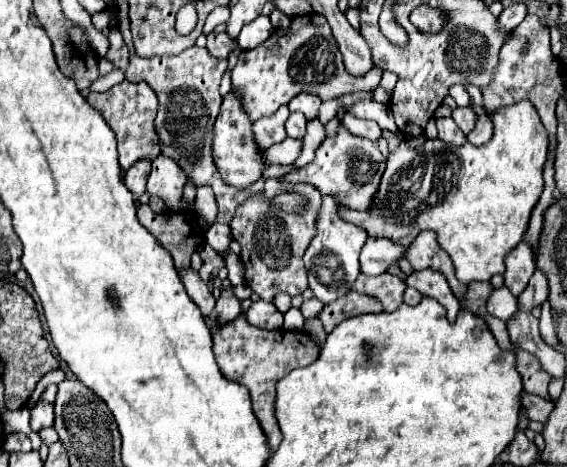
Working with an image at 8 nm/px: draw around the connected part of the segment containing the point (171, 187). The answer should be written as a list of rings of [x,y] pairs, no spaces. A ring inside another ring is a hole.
[[[161,154],[161,156],[157,156],[157,158],[153,160],[153,168],[151,168],[151,174],[149,174],[149,180],[147,180],[147,192],[159,196],[159,198],[167,204],[167,210],[171,210],[171,212],[195,210],[193,206],[185,206],[185,204],[183,204],[183,188],[185,188],[187,182],[189,182],[189,178],[187,178],[187,174],[177,166],[177,162],[175,162],[173,158]]]

